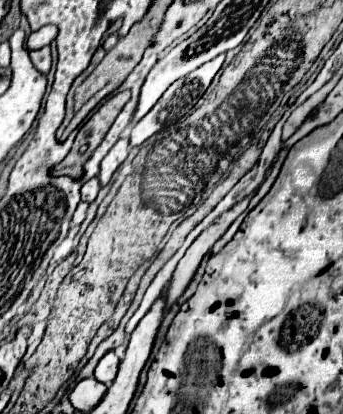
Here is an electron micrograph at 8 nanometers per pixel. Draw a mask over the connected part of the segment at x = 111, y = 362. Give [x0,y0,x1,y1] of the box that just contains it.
[95,350,121,386]

